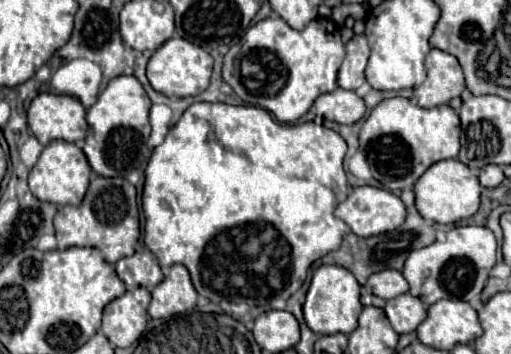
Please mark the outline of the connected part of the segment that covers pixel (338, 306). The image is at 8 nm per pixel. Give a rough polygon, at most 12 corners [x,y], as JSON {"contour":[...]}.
{"contour":[[320,265],[304,301],[318,335],[350,335],[362,311],[360,283]]}

